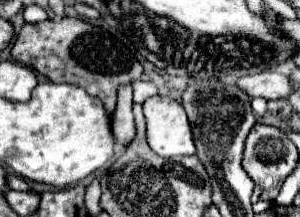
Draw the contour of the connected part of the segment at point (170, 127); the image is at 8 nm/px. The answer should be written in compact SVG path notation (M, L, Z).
M154 95L144 103L144 117L148 123L148 145L160 157L196 153L186 111L178 101Z

